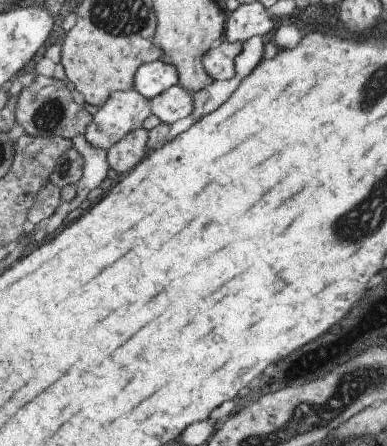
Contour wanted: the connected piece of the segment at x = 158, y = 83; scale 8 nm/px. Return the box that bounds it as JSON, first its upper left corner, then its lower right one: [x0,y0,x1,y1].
[133,59,178,101]

